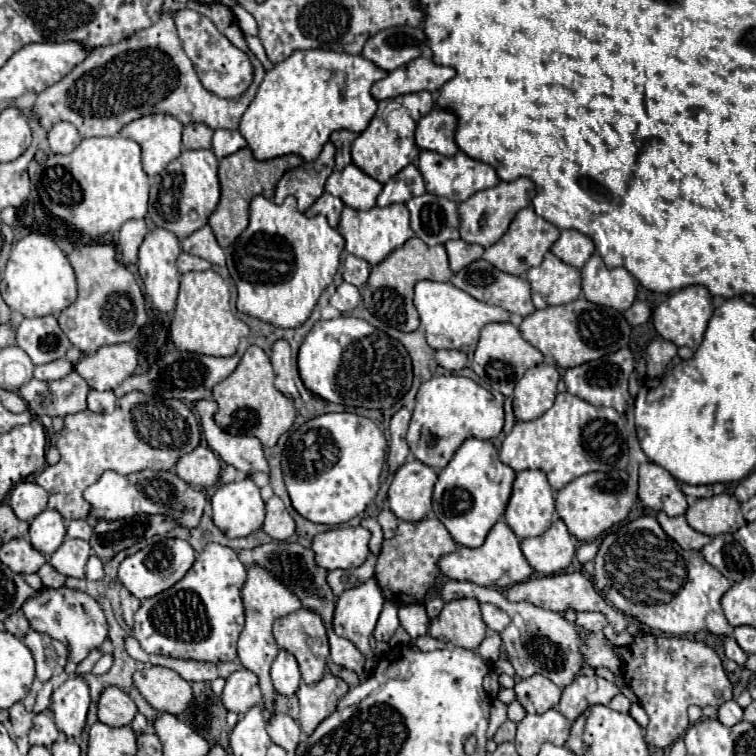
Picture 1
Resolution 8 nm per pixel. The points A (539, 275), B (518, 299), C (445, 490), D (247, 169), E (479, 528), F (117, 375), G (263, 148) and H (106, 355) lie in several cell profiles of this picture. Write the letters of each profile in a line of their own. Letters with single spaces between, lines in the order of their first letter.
A
B
C E
D
F H
G

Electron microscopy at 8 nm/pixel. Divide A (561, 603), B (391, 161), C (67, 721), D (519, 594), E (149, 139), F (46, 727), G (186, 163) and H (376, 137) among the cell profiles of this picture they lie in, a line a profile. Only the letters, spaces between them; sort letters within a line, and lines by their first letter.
A D
B H
C
E
F
G

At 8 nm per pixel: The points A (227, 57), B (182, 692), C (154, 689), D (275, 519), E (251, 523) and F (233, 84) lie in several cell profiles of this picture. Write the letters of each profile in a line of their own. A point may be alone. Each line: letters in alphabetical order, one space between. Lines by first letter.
A F
B C
D
E

